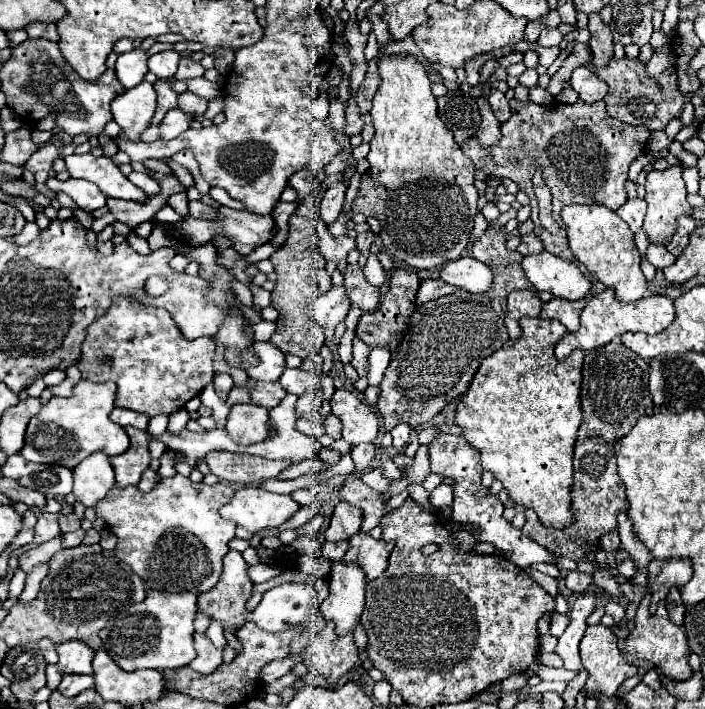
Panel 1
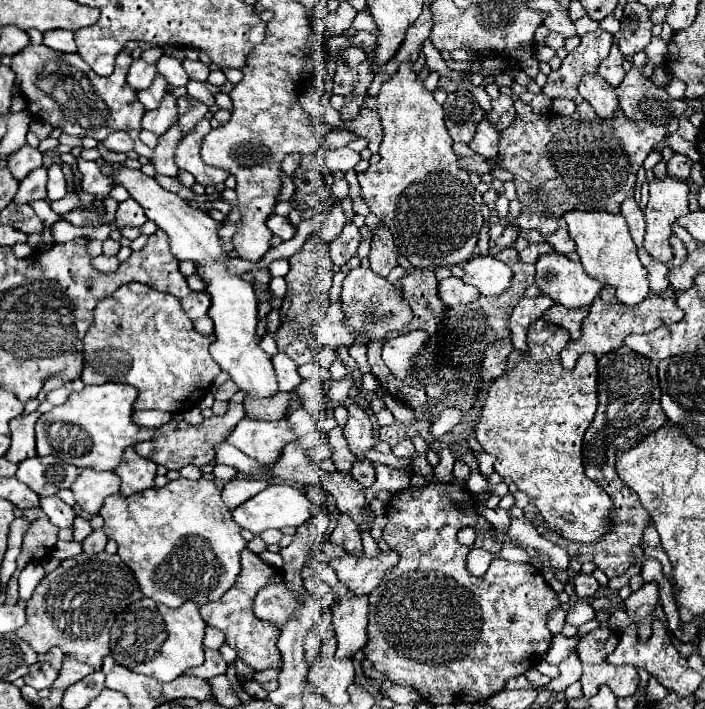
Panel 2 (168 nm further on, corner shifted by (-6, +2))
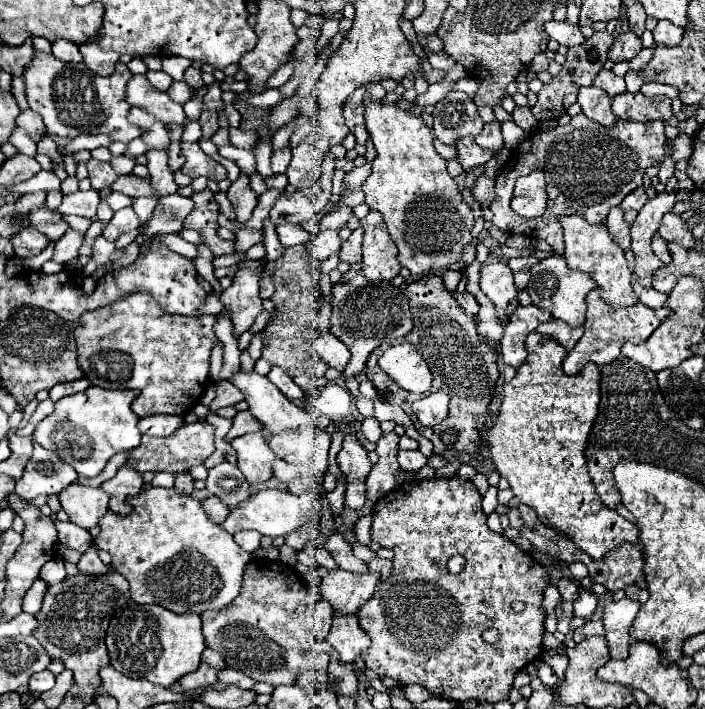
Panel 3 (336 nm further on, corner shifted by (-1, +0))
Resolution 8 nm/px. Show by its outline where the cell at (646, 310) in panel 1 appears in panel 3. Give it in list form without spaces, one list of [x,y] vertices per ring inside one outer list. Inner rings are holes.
[[[595,287],[589,295],[587,295],[587,321],[583,325],[585,333],[581,337],[581,341],[575,345],[573,351],[569,351],[569,355],[563,361],[563,371],[567,375],[577,375],[587,363],[595,363],[599,367],[615,361],[621,353],[623,343],[633,343],[633,345],[641,345],[657,327],[659,323],[669,317],[671,311],[667,307],[661,309],[649,309],[643,303],[635,303],[631,307],[613,307],[607,305],[601,299],[599,289]]]

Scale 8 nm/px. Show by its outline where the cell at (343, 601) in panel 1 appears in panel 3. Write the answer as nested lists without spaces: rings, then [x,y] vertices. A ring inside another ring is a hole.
[[[335,613],[327,643],[337,649],[341,663],[353,663],[371,645],[371,639],[363,633],[363,629],[359,629],[357,615],[341,617]]]

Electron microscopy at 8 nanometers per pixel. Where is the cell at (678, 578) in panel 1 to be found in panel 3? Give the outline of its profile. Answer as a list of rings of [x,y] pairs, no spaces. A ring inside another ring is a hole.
[[[629,597],[621,601],[611,601],[603,611],[603,627],[605,627],[605,639],[609,647],[609,655],[613,659],[625,659],[629,653],[631,637],[629,627],[635,619],[641,603],[633,601]]]

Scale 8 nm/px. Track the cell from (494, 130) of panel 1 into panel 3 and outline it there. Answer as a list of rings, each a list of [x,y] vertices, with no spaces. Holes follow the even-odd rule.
[[[465,137],[461,141],[457,141],[457,159],[463,167],[463,171],[469,171],[473,167],[485,165],[489,159],[493,157],[491,151],[479,147],[471,137]]]

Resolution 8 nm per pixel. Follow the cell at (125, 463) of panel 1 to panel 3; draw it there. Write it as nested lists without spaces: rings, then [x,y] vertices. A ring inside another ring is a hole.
[[[123,465],[111,481],[105,481],[101,485],[101,489],[109,495],[109,509],[117,515],[131,513],[131,505],[127,505],[127,499],[137,497],[141,487],[143,487],[141,473],[127,469],[127,465]]]

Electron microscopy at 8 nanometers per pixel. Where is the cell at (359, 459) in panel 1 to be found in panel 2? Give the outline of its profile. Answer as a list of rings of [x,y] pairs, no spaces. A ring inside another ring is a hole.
[[[358,459],[356,463],[354,463],[354,467],[352,467],[352,477],[356,477],[358,479],[358,483],[362,483],[364,487],[372,487],[372,483],[374,483],[374,463],[372,461],[368,461],[368,459]]]

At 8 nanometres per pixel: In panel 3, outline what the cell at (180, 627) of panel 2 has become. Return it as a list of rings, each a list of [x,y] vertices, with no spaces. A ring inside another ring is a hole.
[[[127,603],[115,611],[105,643],[113,669],[131,679],[147,679],[159,687],[169,687],[183,675],[197,671],[201,653],[205,651],[199,615],[175,615],[161,605],[137,603]]]

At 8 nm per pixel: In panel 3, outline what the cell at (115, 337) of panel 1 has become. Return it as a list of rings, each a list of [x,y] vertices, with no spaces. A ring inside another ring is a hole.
[[[133,293],[131,297],[125,297],[115,305],[87,311],[79,317],[79,325],[75,329],[77,361],[85,371],[85,377],[91,381],[91,385],[103,389],[139,389],[141,395],[131,406],[139,417],[149,417],[157,413],[187,415],[193,409],[193,405],[199,403],[207,387],[209,355],[217,343],[213,325],[215,317],[211,315],[199,315],[199,317],[171,315],[161,311],[155,299],[147,297],[147,293]]]

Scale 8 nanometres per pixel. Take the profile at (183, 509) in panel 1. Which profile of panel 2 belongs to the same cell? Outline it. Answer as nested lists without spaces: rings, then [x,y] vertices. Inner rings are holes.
[[[180,477],[176,481],[168,481],[162,489],[152,487],[128,497],[116,493],[104,501],[100,515],[104,519],[102,529],[118,543],[118,555],[134,571],[140,591],[166,607],[180,607],[184,601],[204,605],[212,599],[220,599],[240,573],[238,555],[246,547],[246,541],[240,535],[240,527],[234,523],[230,509],[222,499],[222,491],[214,485],[214,481],[206,481],[202,477],[190,481]]]

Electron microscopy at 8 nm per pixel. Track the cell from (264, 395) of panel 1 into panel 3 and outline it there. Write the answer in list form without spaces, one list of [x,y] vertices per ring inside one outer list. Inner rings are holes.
[[[239,411],[235,417],[233,417],[233,427],[231,431],[227,433],[225,441],[229,443],[231,439],[235,437],[241,437],[241,435],[247,435],[247,433],[253,433],[253,431],[259,431],[263,425],[249,413],[249,411]]]

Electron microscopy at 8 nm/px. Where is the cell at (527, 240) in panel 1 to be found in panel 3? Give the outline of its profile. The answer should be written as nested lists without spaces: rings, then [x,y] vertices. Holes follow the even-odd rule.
[[[525,255],[525,257],[517,257],[517,259],[509,259],[507,265],[513,269],[513,271],[529,271],[535,263],[539,263],[537,257],[533,255]]]

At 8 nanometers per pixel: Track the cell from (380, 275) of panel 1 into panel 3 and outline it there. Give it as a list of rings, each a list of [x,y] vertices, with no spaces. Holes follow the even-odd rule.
[[[371,209],[363,219],[361,227],[365,231],[363,239],[363,275],[369,281],[393,279],[401,271],[401,263],[397,261],[397,247],[387,233],[387,225],[379,211]]]

